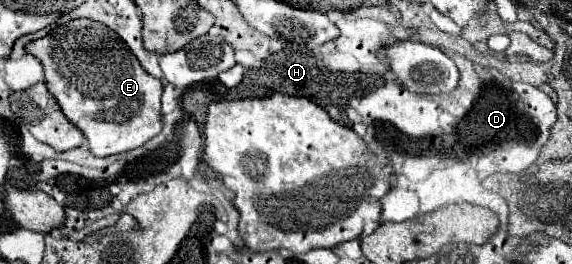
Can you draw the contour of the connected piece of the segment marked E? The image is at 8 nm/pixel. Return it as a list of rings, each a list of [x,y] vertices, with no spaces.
[[[84,20],[84,38],[74,34],[72,26],[56,26],[48,36],[26,44],[26,52],[34,54],[46,74],[50,94],[58,100],[66,118],[78,126],[94,156],[110,156],[144,146],[162,132],[162,80],[150,76],[132,56],[124,40],[108,26]]]

